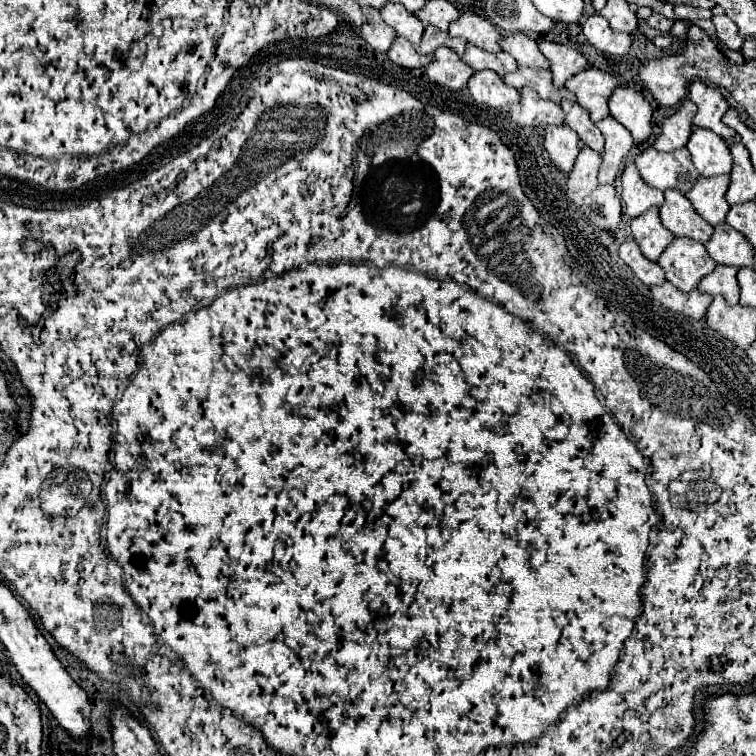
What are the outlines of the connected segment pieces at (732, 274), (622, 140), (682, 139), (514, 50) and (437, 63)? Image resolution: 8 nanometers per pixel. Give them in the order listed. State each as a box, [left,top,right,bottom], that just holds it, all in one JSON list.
[[697,266,739,302],[597,116,633,184],[653,98,697,152],[501,32,549,68],[425,46,473,90]]

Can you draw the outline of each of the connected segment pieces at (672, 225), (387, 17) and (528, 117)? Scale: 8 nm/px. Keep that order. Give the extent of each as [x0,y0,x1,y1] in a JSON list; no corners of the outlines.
[[659,188,713,242],[379,2,423,44],[509,88,563,126]]

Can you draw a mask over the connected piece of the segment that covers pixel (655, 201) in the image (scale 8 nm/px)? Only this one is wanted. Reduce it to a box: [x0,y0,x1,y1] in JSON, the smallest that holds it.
[621,162,663,218]

